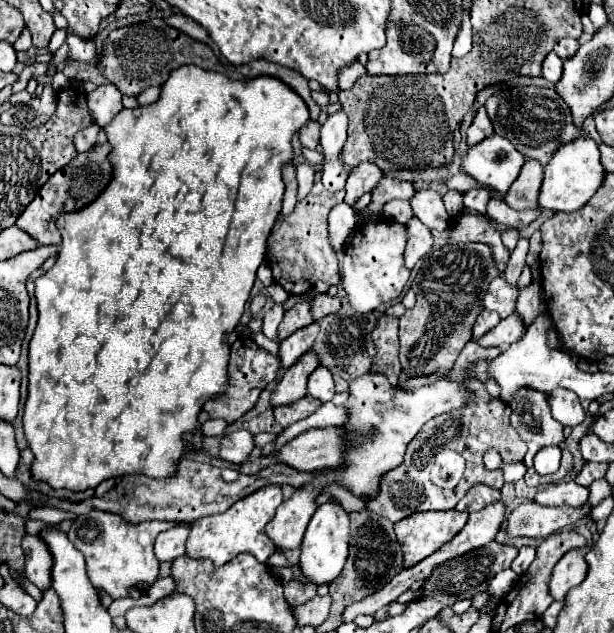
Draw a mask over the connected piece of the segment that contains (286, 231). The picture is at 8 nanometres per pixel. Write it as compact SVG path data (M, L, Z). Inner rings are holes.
M317 172L311 193L305 197L303 203L297 203L291 215L287 215L281 223L273 227L273 233L269 237L269 249L271 249L269 267L273 271L275 281L283 285L283 289L289 295L307 293L309 289L313 289L317 281L327 281L329 285L339 283L339 265L337 265L335 249L331 247L331 241L329 241L327 217L329 217L329 211L343 201L345 191L337 195L329 193L321 183L321 176L322 173Z

